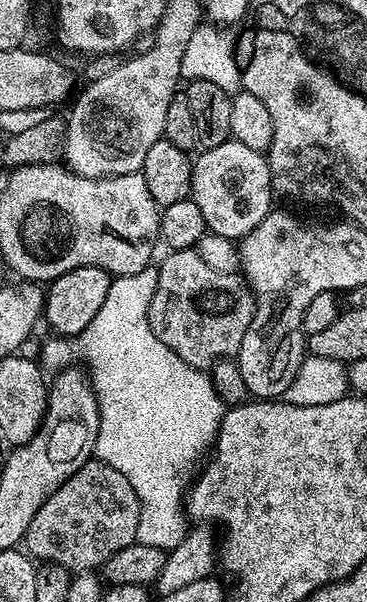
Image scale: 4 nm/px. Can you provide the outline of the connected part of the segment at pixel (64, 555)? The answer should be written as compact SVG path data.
M98 460L86 462L37 508L37 516L27 529L26 553L40 563L63 566L72 572L98 571L109 556L136 542L142 511L133 484L117 468Z

